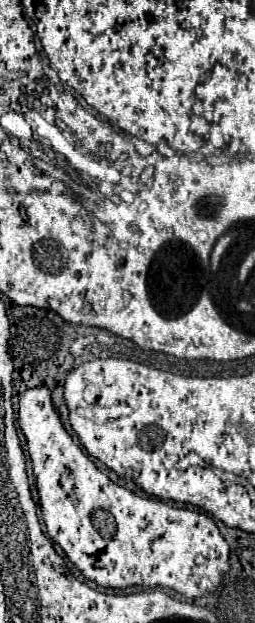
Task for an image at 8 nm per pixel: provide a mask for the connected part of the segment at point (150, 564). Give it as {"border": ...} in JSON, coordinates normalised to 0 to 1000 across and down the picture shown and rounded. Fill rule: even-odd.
{"border":[[[176,618],[106,624],[82,634],[75,685],[106,705],[184,856],[263,888],[333,929],[435,945],[490,945],[506,939],[663,942],[725,958],[792,958],[851,947],[875,920],[898,913],[898,875],[820,827],[671,814],[600,798],[553,798],[435,772],[255,692],[239,666],[208,650],[200,624]]]}

